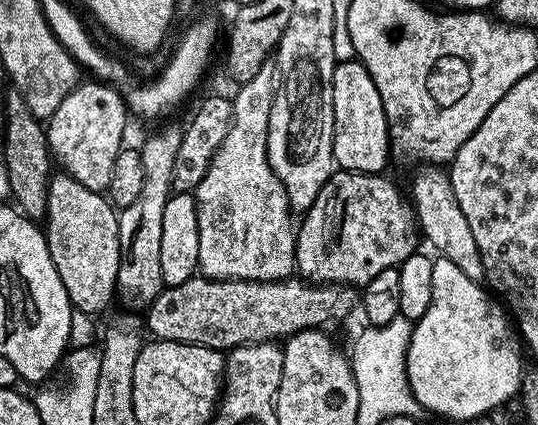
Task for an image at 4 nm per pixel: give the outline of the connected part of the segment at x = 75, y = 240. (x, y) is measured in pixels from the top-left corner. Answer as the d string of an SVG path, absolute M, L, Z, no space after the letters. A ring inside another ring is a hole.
M57 171L57 172L54 172L52 174L52 176L50 176L50 178L49 178L49 195L47 197L47 211L45 212L45 216L43 218L43 232L44 232L46 241L48 241L48 243L49 243L49 250L51 251L51 259L55 263L55 271L59 271L59 279L63 279L63 287L67 287L67 295L69 296L69 301L70 301L70 303L72 303L74 310L76 310L76 312L78 314L93 315L93 314L89 314L89 313L101 313L101 312L103 312L104 309L107 308L108 305L112 303L113 295L114 295L114 299L115 299L115 294L118 292L118 290L117 290L117 276L119 275L119 267L121 266L121 254L123 251L119 247L119 223L117 222L117 214L118 214L118 210L116 208L114 208L114 206L111 204L108 196L106 196L105 193L96 193L95 191L91 191L87 187L83 187L83 183L79 183L79 179L75 179L74 177L72 177L70 175L70 173L66 173L64 171Z

